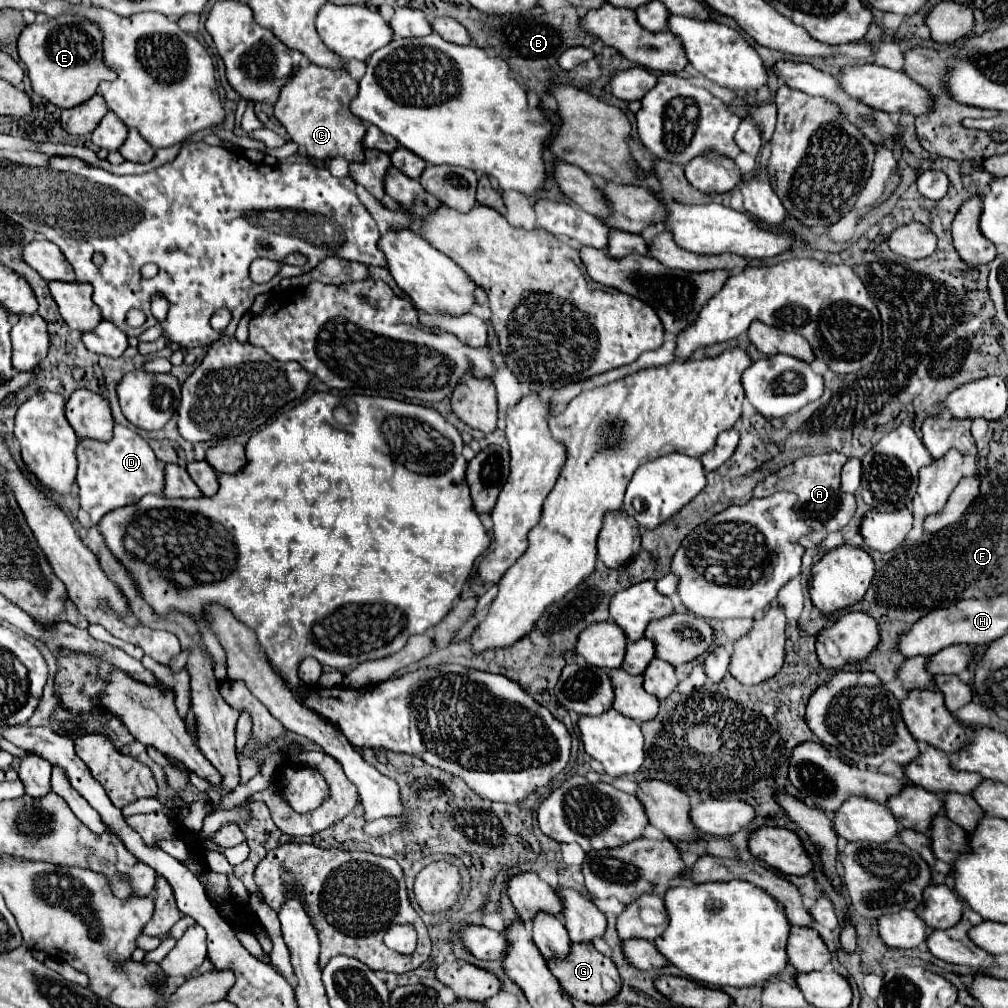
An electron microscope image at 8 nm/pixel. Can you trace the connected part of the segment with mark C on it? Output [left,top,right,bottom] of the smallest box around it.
[275,65,367,163]

